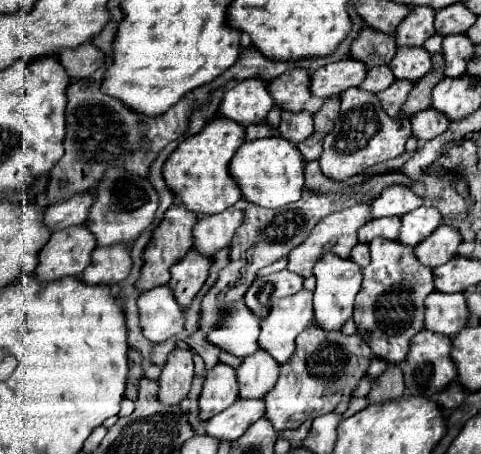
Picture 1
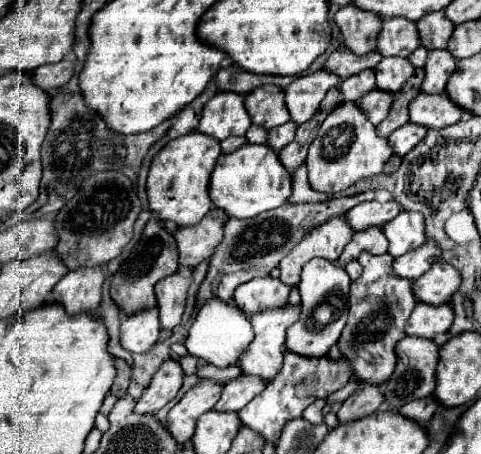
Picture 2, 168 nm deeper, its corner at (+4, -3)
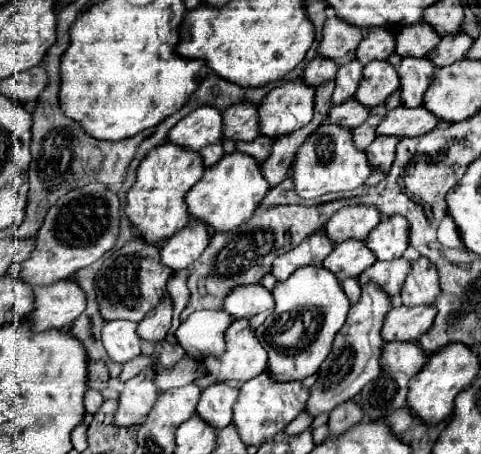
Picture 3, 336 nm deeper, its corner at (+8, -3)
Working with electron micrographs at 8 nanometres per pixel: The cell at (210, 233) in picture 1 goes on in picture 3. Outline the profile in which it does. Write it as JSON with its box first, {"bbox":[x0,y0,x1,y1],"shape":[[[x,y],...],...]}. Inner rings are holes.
{"bbox":[160,219,208,271],"shape":[[[190,219],[184,229],[162,243],[160,261],[172,271],[188,269],[198,259],[198,255],[202,255],[208,241],[208,227],[198,223],[198,219]]]}

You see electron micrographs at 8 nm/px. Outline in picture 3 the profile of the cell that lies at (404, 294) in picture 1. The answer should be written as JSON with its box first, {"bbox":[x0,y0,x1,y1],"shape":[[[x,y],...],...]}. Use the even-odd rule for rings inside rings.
{"bbox":[306,283,392,417],"shape":[[[368,283],[362,287],[362,297],[356,305],[350,307],[348,319],[338,331],[332,353],[326,357],[318,371],[316,383],[310,387],[310,397],[306,401],[306,411],[312,417],[318,417],[320,413],[330,413],[338,405],[354,399],[360,389],[376,379],[380,375],[380,351],[382,351],[382,339],[380,339],[380,327],[384,323],[384,315],[392,309],[392,301],[380,287],[374,287],[374,283]]]}

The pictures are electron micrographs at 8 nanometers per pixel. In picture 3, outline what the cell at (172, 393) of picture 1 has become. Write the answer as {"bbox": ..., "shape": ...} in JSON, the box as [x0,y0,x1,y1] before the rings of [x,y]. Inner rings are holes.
{"bbox":[112,369,160,427],"shape":[[[146,369],[126,381],[118,397],[118,411],[114,413],[114,419],[112,419],[114,425],[132,427],[138,423],[138,419],[150,413],[160,393],[152,377],[154,377],[154,369]]]}

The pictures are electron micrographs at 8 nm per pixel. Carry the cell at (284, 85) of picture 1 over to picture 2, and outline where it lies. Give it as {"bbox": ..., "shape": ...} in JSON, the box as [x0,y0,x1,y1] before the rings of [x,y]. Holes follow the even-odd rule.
{"bbox":[246,85,290,129],"shape":[[[276,85],[256,87],[246,95],[246,107],[252,115],[252,123],[264,125],[266,129],[284,125],[290,121],[290,111],[284,101],[284,89]]]}

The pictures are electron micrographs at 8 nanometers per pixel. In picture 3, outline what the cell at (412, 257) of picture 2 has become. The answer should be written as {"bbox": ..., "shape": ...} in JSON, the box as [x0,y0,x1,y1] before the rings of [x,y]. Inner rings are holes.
{"bbox":[358,257,410,297],"shape":[[[400,257],[400,259],[394,259],[394,261],[376,261],[372,267],[368,267],[360,277],[358,277],[358,283],[366,285],[366,283],[376,283],[384,293],[388,293],[390,297],[398,295],[400,289],[402,289],[402,283],[408,275],[408,267],[410,267],[410,261]]]}

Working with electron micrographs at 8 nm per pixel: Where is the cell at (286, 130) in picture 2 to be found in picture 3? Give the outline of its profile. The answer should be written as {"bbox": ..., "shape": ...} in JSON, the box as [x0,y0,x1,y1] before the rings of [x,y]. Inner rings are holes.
{"bbox":[236,137,272,163],"shape":[[[256,137],[254,141],[250,143],[236,143],[236,151],[238,153],[244,153],[244,155],[250,155],[254,157],[258,163],[262,163],[268,155],[270,155],[270,147],[272,147],[272,139],[264,139],[264,137]]]}

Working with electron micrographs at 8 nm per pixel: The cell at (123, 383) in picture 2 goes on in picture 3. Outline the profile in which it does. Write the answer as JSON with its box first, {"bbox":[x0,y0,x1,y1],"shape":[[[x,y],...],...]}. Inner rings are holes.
{"bbox":[86,361,108,391],"shape":[[[90,361],[88,369],[86,369],[86,377],[88,377],[88,387],[104,391],[108,385],[108,369],[102,361]]]}

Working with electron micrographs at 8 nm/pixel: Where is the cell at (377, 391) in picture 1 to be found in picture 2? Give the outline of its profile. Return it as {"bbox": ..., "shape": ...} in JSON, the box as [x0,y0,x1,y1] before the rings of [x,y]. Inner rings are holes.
{"bbox":[336,385,384,421],"shape":[[[364,385],[358,393],[348,397],[340,411],[336,413],[340,421],[356,421],[366,415],[372,415],[384,403],[384,395],[380,393],[378,385]]]}

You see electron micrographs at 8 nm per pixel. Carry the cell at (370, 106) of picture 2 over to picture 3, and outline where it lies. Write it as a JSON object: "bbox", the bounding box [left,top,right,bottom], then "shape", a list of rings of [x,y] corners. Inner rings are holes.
{"bbox":[326,99,370,127],"shape":[[[348,99],[346,103],[342,105],[336,105],[328,111],[328,117],[326,121],[328,123],[334,123],[334,125],[342,125],[342,127],[358,127],[360,123],[364,123],[364,119],[368,117],[370,109],[364,107],[364,105],[358,105],[356,99]]]}

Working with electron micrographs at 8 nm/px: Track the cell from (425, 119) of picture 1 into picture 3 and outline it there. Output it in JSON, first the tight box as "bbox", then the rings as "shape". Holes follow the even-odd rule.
{"bbox":[364,137,400,173],"shape":[[[376,137],[372,141],[372,145],[364,151],[366,157],[368,157],[368,163],[372,169],[380,169],[382,173],[388,173],[390,171],[390,165],[394,161],[394,149],[396,149],[396,143],[400,139],[396,137]]]}

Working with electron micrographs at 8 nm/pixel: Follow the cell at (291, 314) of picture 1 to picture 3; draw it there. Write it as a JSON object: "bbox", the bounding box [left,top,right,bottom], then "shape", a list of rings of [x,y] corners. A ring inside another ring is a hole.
{"bbox":[194,321,268,389],"shape":[[[232,321],[224,333],[224,341],[226,341],[226,351],[220,357],[214,357],[214,355],[204,357],[204,375],[194,381],[200,389],[208,387],[210,383],[220,383],[220,381],[246,383],[248,379],[254,379],[256,375],[266,371],[268,355],[262,349],[262,345],[258,343],[254,331],[248,329],[248,321]]]}

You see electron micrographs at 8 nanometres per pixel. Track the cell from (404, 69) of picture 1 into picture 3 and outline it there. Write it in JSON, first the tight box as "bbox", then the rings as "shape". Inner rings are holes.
{"bbox":[354,61,400,107],"shape":[[[372,61],[362,69],[362,81],[354,93],[356,101],[364,107],[384,103],[400,85],[396,69],[388,61]]]}

